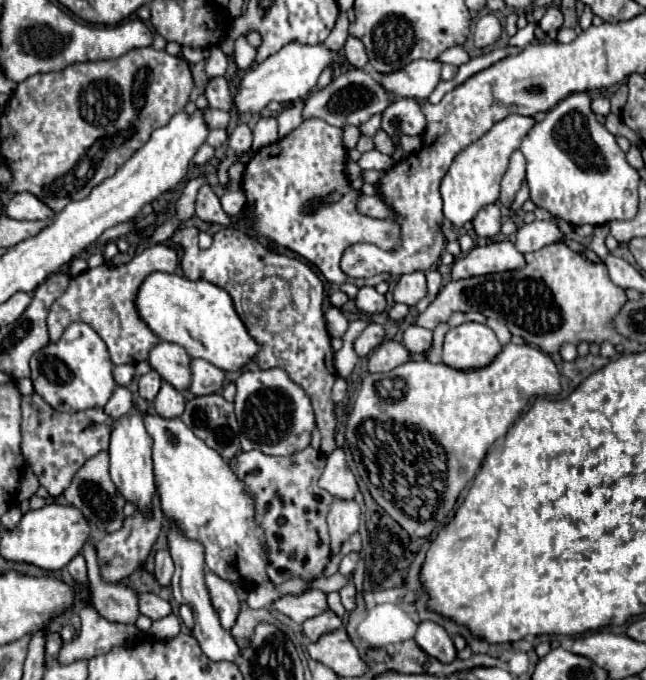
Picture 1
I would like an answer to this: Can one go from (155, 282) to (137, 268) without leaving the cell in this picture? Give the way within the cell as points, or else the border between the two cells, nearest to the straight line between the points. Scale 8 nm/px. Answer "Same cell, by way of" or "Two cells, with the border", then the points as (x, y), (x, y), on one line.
Two cells, with the border (161, 340), (140, 319), (135, 306), (135, 296), (142, 281), (150, 273), (154, 271), (163, 271), (164, 273), (178, 272)

